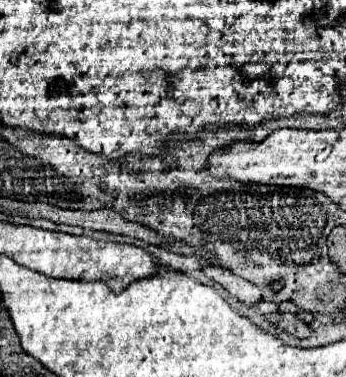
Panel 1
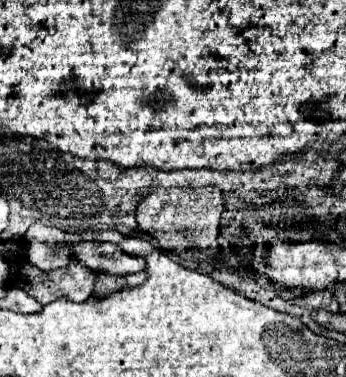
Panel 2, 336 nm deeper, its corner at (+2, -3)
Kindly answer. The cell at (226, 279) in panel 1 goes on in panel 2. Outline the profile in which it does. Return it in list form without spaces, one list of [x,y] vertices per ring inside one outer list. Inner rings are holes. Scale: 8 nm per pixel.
[[[217,186],[159,188],[137,204],[135,216],[139,230],[153,236],[161,250],[169,254],[177,254],[177,252],[187,252],[189,248],[193,250],[209,248],[209,250],[193,252],[199,254],[199,260],[189,260],[189,262],[205,262],[211,260],[213,254],[219,254],[219,248],[211,248],[211,246],[217,246],[219,220],[223,210],[225,210],[225,198]]]

